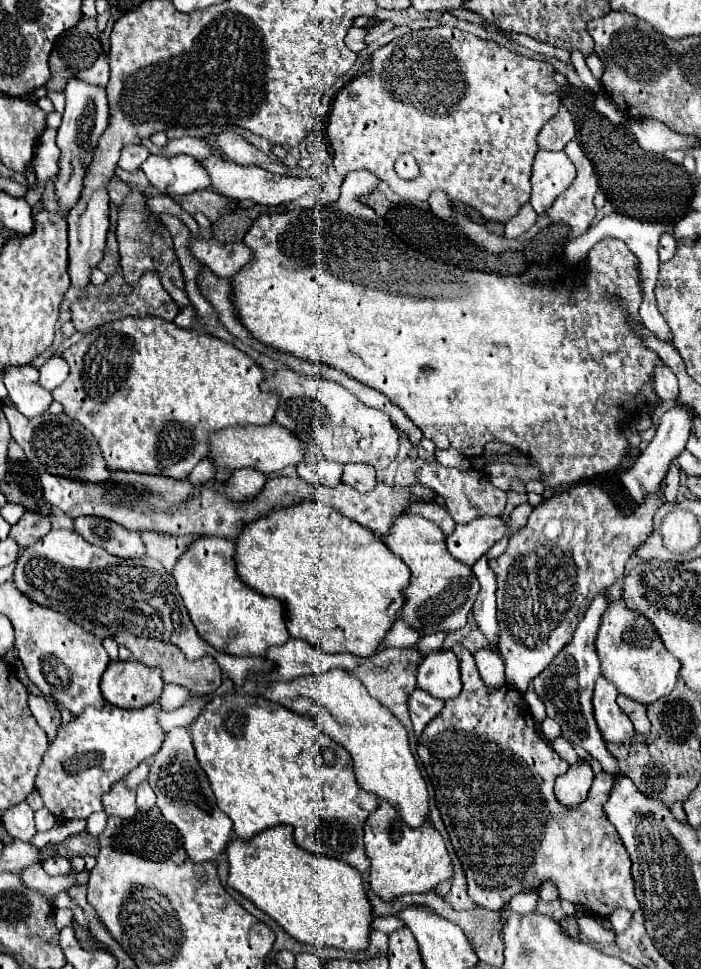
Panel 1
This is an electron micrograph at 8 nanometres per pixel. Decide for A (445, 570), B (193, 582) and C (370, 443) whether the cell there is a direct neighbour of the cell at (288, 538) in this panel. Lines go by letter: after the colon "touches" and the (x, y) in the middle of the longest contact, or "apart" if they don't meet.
A: touches (407, 567)
B: touches (258, 591)
C: apart

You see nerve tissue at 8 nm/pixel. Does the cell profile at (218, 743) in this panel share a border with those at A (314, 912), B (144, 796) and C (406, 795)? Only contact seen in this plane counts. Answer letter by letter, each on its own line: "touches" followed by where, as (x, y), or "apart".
A: touches (302, 847)
B: apart
C: touches (324, 734)

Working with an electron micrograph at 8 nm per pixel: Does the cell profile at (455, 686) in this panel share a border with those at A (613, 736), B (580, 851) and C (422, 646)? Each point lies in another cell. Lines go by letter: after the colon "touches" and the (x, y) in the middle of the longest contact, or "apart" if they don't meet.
A: apart
B: touches (460, 675)
C: touches (432, 651)

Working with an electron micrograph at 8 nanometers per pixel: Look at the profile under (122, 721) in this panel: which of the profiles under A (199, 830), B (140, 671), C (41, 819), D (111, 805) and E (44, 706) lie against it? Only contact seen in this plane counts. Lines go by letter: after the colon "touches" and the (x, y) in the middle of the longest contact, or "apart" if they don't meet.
A: touches (157, 750)
B: touches (129, 708)
C: touches (49, 812)
D: touches (109, 790)
E: touches (56, 732)

